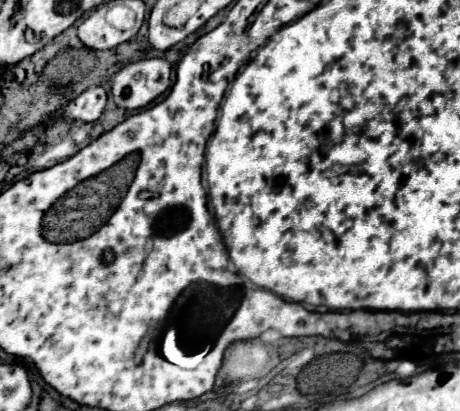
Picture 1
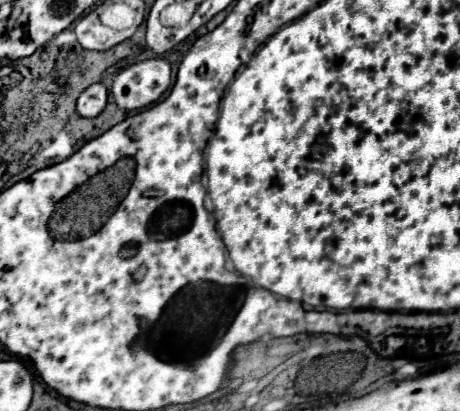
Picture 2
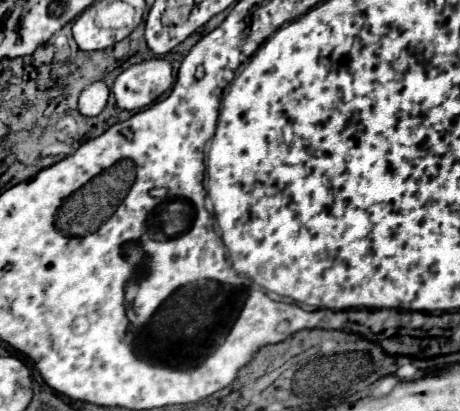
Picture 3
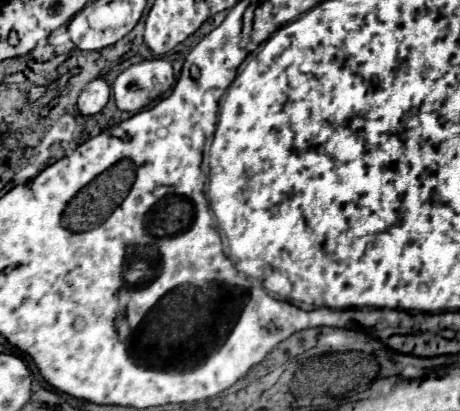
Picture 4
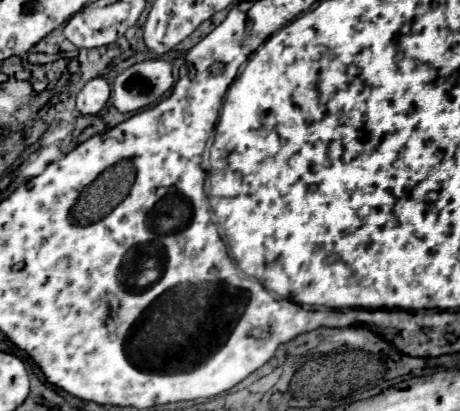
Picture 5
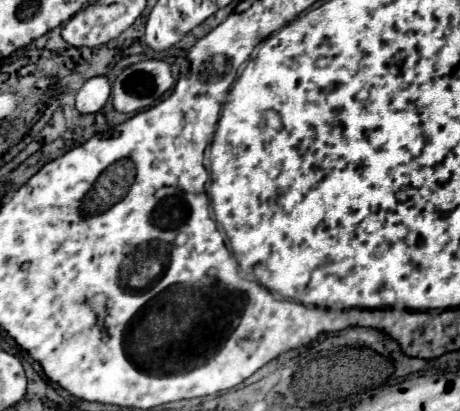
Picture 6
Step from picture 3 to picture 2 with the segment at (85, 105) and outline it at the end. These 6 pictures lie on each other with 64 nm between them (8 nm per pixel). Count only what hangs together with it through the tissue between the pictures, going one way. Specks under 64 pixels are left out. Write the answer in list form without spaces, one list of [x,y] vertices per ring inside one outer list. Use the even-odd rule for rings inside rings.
[[[92,84],[78,96],[76,112],[82,118],[96,118],[104,110],[106,98],[108,98],[108,92],[106,92],[104,84]]]

